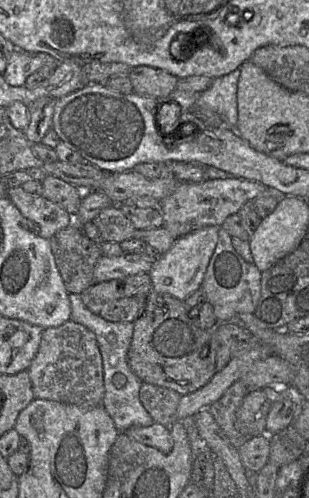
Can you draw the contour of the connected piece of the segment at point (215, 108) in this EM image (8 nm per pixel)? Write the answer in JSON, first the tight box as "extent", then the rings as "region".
{"extent":[191,69,240,128],"region":[[[240,69],[214,78],[191,110],[208,127],[236,128],[238,121],[237,91]]]}

